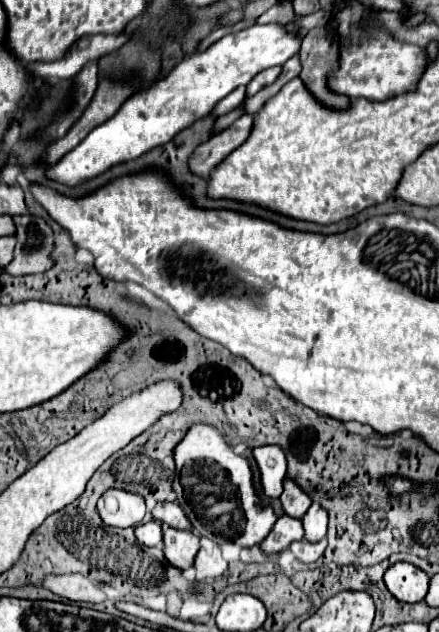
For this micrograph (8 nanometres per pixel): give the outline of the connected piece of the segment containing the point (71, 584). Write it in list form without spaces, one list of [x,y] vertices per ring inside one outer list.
[[[70,573],[70,575],[48,575],[46,581],[42,581],[42,587],[50,589],[52,593],[68,599],[68,601],[90,601],[100,603],[106,599],[102,587],[94,583],[90,577]]]

